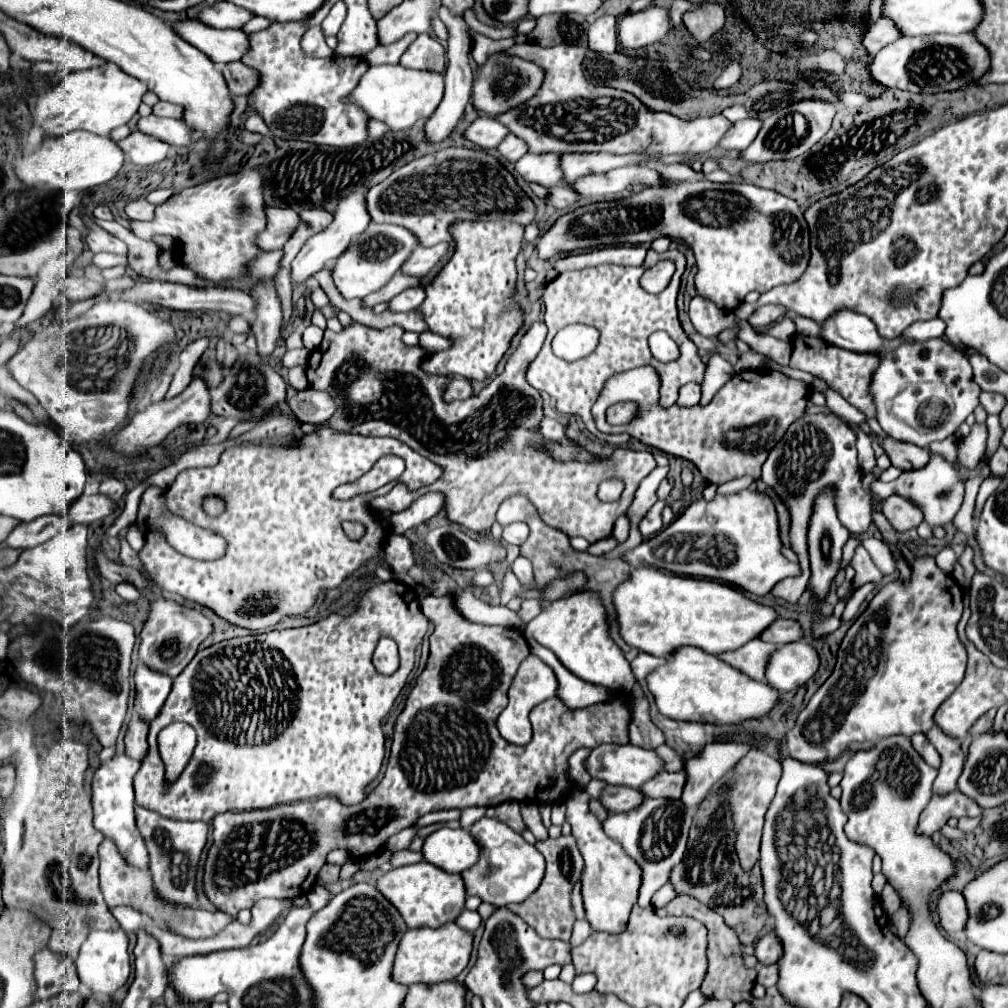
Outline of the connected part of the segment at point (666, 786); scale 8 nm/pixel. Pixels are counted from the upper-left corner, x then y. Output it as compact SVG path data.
M661 772L661 776L655 776L649 780L643 788L647 798L669 798L669 800L679 800L683 794L687 782L685 772Z

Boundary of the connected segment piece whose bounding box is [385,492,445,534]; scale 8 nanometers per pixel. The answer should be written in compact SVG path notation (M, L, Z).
M427 492L427 494L419 496L405 512L391 514L389 518L385 518L385 524L389 524L395 534L403 534L405 530L425 524L433 516L437 516L441 512L441 508L445 506L443 498L445 496L441 492Z

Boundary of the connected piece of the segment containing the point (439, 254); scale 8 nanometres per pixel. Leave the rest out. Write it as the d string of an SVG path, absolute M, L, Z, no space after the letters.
M447 242L429 246L429 248L419 246L417 252L413 252L413 256L405 262L405 268L401 268L401 270L411 276L425 276L437 262L441 262L447 256L449 248L451 248L451 244L447 244Z

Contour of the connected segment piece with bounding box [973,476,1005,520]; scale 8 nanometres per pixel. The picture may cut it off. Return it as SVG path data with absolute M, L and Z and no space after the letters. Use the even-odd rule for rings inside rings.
M987 476L985 480L983 480L983 484L981 484L981 490L979 490L979 494L977 494L977 504L975 504L975 512L973 512L973 518L977 520L979 518L979 512L983 510L983 504L985 504L985 500L997 490L997 486L1001 484L1001 480L1003 480L1005 476Z

